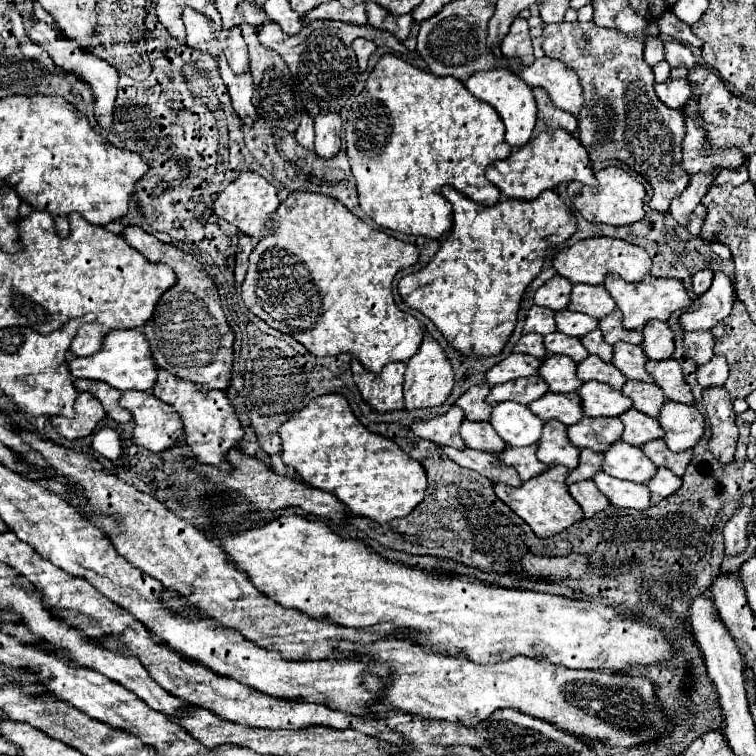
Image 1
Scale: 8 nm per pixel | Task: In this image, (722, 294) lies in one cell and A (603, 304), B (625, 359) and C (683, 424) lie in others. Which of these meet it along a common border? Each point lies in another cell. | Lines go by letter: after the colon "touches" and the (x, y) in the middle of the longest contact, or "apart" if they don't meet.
A: apart
B: apart
C: apart

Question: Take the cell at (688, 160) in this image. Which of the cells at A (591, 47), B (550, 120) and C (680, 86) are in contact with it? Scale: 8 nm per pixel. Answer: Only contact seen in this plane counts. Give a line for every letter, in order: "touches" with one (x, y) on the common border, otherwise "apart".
A: touches (680, 144)
B: apart
C: touches (685, 101)

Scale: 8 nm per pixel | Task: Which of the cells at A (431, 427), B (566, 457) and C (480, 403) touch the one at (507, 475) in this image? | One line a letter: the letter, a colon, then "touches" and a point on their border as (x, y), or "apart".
A: touches (452, 446)
B: apart
C: apart

